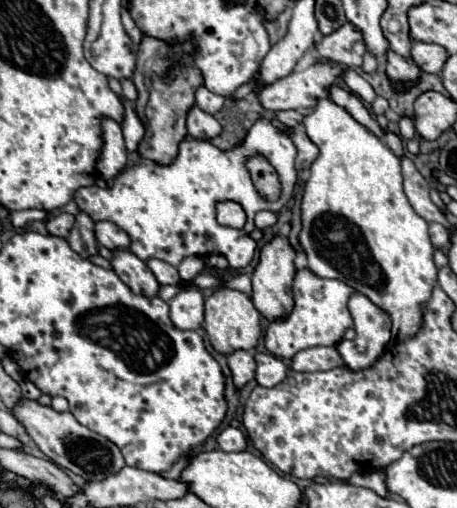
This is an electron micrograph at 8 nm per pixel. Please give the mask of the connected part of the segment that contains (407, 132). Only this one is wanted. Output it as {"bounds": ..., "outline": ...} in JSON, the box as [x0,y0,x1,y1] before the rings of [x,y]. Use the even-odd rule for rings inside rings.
{"bounds":[398,117,416,141],"outline":[[[402,117],[398,125],[400,125],[400,135],[402,135],[402,139],[410,141],[410,139],[414,139],[414,137],[416,137],[414,123],[412,123],[412,119],[410,119],[410,117]]]}

